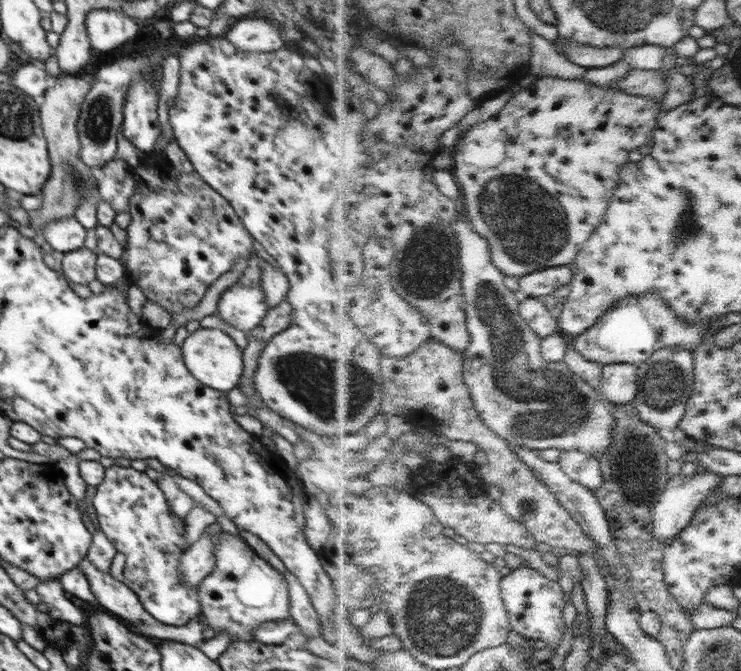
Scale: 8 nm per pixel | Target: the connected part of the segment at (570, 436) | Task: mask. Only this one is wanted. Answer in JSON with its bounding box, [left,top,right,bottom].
[456,214,616,457]

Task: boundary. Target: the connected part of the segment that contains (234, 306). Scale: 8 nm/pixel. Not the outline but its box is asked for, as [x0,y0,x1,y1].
[217,279,268,333]

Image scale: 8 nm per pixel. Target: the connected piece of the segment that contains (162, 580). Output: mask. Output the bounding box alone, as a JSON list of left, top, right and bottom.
[91,465,201,626]

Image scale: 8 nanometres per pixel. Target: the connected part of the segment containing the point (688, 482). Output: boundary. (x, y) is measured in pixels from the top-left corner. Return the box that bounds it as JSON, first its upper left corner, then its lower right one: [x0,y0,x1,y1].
[654,470,724,543]

